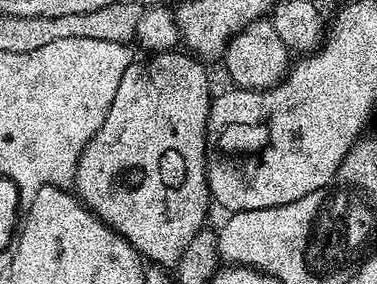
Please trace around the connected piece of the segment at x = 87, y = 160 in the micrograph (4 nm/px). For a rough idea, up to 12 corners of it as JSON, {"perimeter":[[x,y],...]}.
{"perimeter":[[135,60],[78,200],[177,266],[212,209],[206,65]]}

